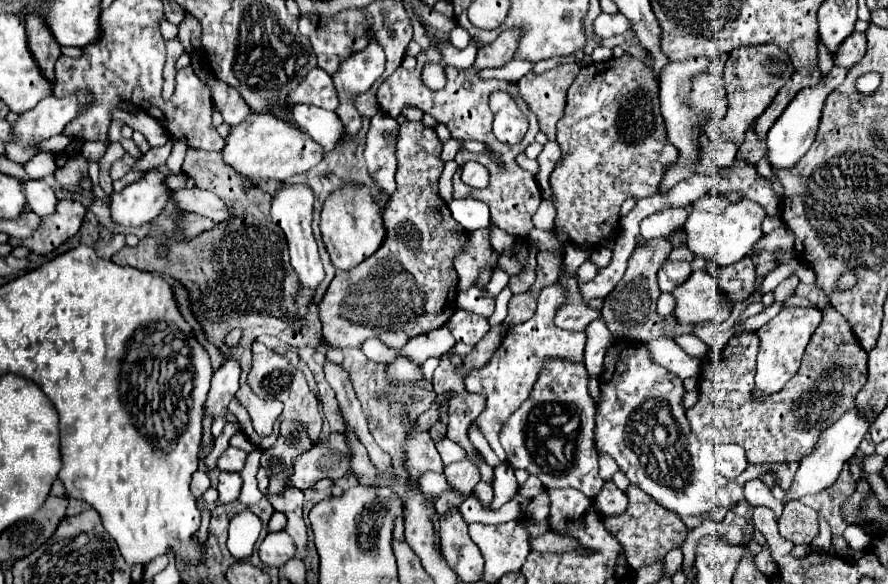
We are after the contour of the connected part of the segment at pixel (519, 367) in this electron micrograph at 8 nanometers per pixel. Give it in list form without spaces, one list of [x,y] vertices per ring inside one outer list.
[[[561,284],[543,288],[539,294],[539,304],[537,304],[535,316],[529,318],[527,322],[511,326],[507,330],[507,334],[501,342],[501,348],[505,352],[495,350],[495,354],[483,368],[471,370],[465,376],[465,388],[471,392],[481,392],[487,398],[485,410],[479,414],[479,418],[473,424],[481,430],[481,434],[487,438],[489,446],[497,452],[497,456],[501,460],[505,460],[505,450],[497,442],[499,430],[505,424],[505,420],[509,418],[509,414],[513,414],[529,398],[529,392],[531,392],[533,384],[537,382],[537,376],[543,370],[543,364],[549,358],[583,362],[583,350],[585,350],[585,342],[587,342],[585,330],[575,332],[575,330],[563,330],[563,328],[555,326],[557,308],[561,308],[565,302],[567,302],[567,294]]]

